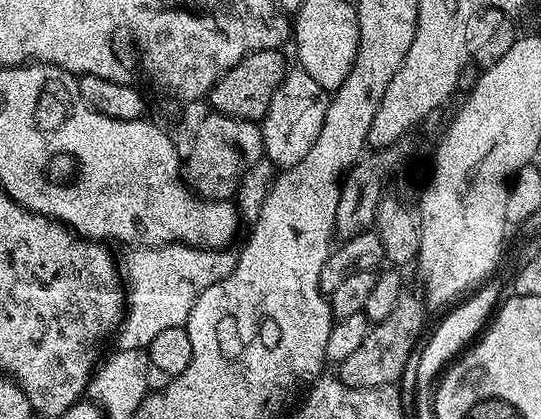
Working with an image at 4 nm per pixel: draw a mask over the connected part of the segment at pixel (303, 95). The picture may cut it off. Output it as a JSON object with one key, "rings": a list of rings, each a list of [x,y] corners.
{"rings":[[[301,68],[288,69],[277,92],[273,92],[267,115],[261,119],[263,153],[276,168],[296,166],[305,160],[317,136],[321,136],[321,124],[325,124],[328,101],[328,91],[323,90],[321,84],[313,80],[313,76]]]}

